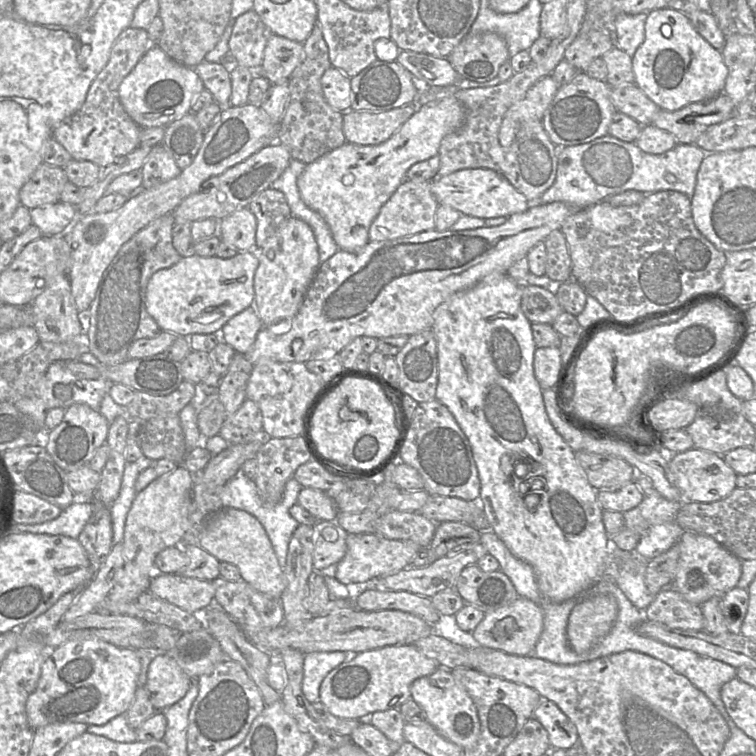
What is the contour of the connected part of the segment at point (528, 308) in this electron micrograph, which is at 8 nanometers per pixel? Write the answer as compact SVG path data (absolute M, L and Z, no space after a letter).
M524 284L521 310L531 323L550 324L564 311L555 294L539 287Z

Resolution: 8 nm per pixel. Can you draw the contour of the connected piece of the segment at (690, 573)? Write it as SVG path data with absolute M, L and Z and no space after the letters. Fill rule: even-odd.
M683 531L676 544L679 548L679 559L673 589L687 601L701 605L714 596L723 596L737 586L742 572L742 560L712 537L694 531ZM712 563L719 567L715 573L710 569Z

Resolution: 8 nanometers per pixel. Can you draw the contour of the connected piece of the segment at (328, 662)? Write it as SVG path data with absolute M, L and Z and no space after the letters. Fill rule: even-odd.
M343 651L311 652L304 656L302 692L310 703L320 701L320 686L326 675L345 662Z

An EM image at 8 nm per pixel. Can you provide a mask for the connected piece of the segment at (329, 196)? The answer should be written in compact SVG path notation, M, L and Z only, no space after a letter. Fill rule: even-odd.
M453 93L419 104L416 112L387 141L378 145L346 142L307 164L297 179L300 196L326 221L339 250L359 252L369 242L372 221L405 180L410 167L438 155L442 139L460 129L465 118L465 109Z

